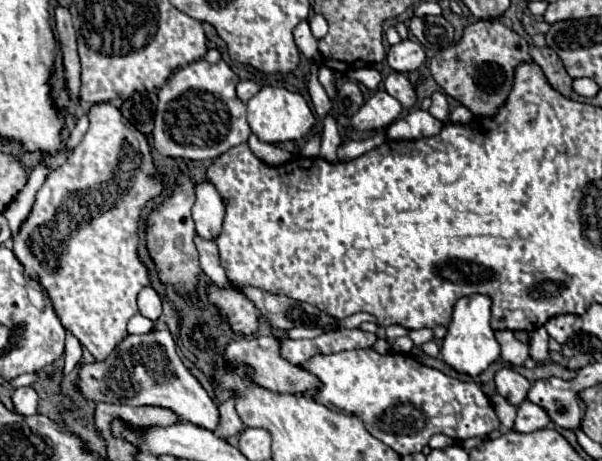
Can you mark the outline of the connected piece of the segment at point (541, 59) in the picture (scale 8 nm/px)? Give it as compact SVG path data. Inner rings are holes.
M480 20L480 22L474 22L474 24L466 26L464 36L458 44L452 44L446 50L438 52L432 58L432 76L434 76L436 84L448 96L452 96L460 104L468 106L472 114L492 116L504 104L504 100L506 100L506 96L512 88L512 78L514 78L516 64L520 64L524 60L540 64L540 68L544 70L548 82L560 94L564 94L566 98L578 100L578 102L586 102L584 96L574 92L572 78L568 76L568 72L564 70L558 54L552 48L548 48L548 46L544 46L544 48L530 46L514 30L502 26L500 22L490 22L490 20Z

